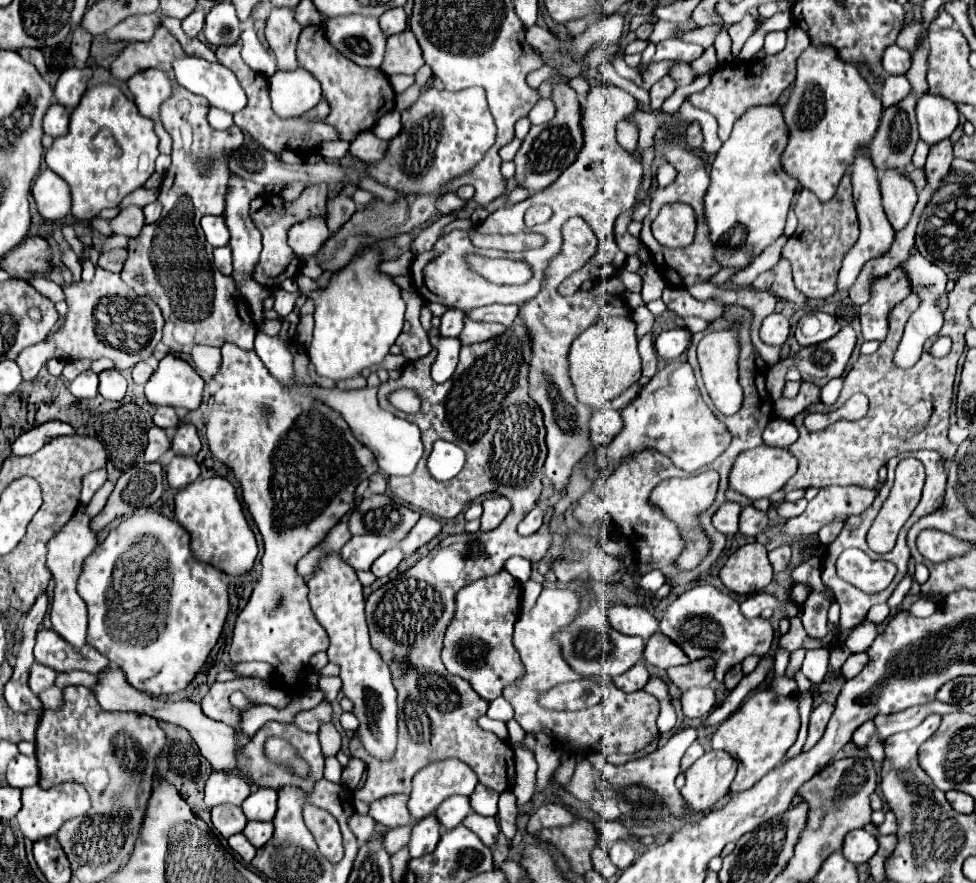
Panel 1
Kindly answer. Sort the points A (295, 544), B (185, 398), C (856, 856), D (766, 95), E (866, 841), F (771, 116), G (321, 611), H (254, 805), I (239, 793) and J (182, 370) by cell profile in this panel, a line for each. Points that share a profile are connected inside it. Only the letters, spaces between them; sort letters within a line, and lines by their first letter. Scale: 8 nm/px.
A
B J
C E
D
F
G
H
I

